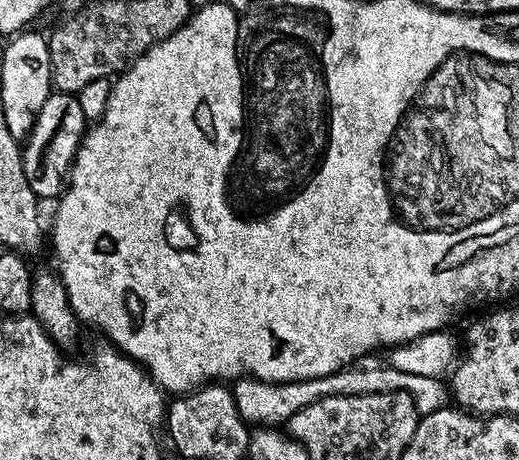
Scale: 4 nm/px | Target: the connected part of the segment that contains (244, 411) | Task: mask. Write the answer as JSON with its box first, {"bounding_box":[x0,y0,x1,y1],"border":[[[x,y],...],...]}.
{"bounding_box":[232,366,448,426],"border":[[[362,366],[343,368],[341,372],[328,374],[324,378],[312,378],[287,384],[273,384],[253,378],[235,380],[232,384],[232,391],[238,417],[250,426],[282,426],[290,421],[292,414],[296,414],[296,410],[304,410],[304,406],[312,406],[312,402],[316,402],[320,398],[359,396],[376,392],[407,392],[414,400],[419,417],[432,414],[447,403],[448,392],[439,377],[404,374],[389,366],[383,366],[383,368],[358,367]]]}

